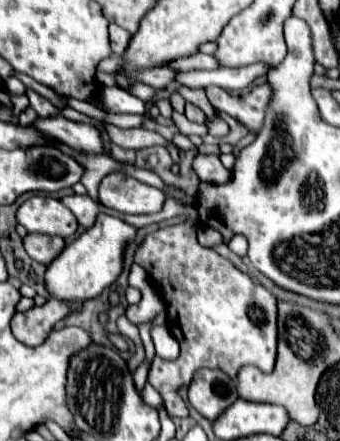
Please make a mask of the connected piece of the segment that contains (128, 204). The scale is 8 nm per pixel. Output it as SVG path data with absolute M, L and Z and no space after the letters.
M111 172L99 186L99 200L103 206L121 214L155 214L163 210L165 194L127 174Z

